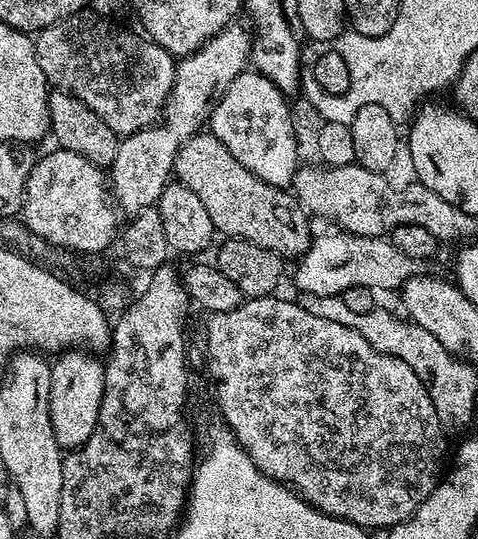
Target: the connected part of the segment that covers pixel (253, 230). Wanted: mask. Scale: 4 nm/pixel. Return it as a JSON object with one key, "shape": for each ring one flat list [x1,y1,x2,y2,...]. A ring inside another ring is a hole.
{"shape":[[200,131,179,146,174,176,201,199,209,211,209,219,213,219,216,230,224,238,252,241,257,247,265,247,284,259,298,259,310,247,312,222,294,192,257,179,257,175,241,167,241,163,229,155,225,143,209,131]]}

